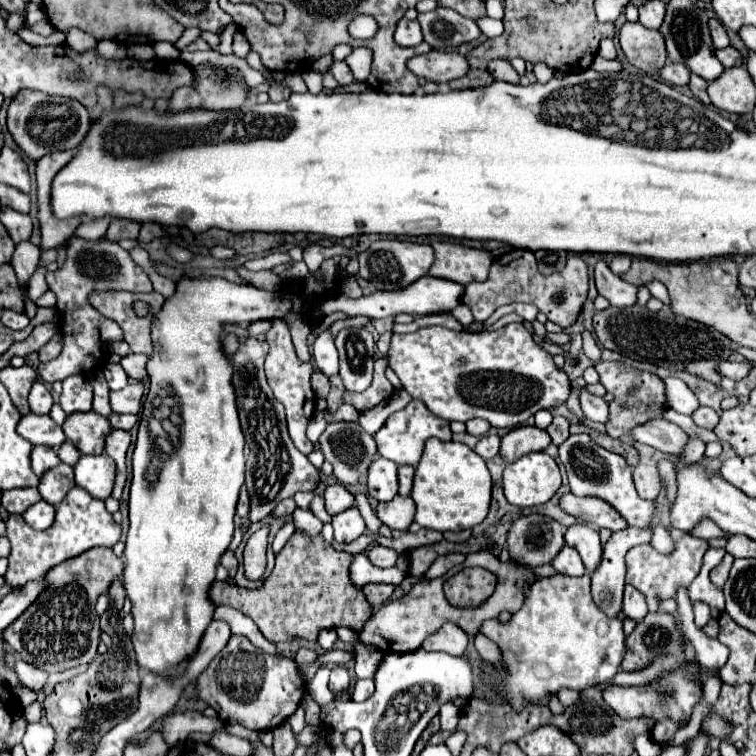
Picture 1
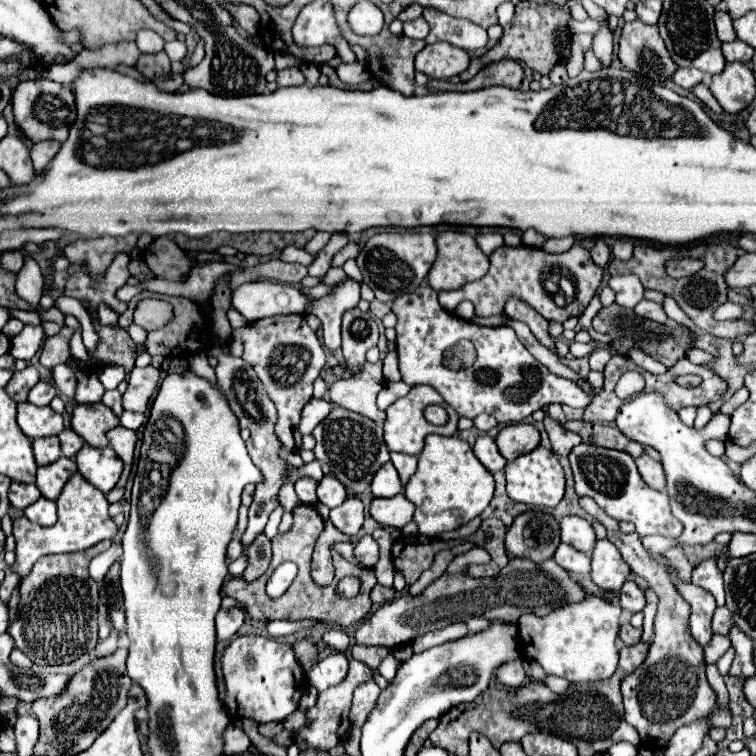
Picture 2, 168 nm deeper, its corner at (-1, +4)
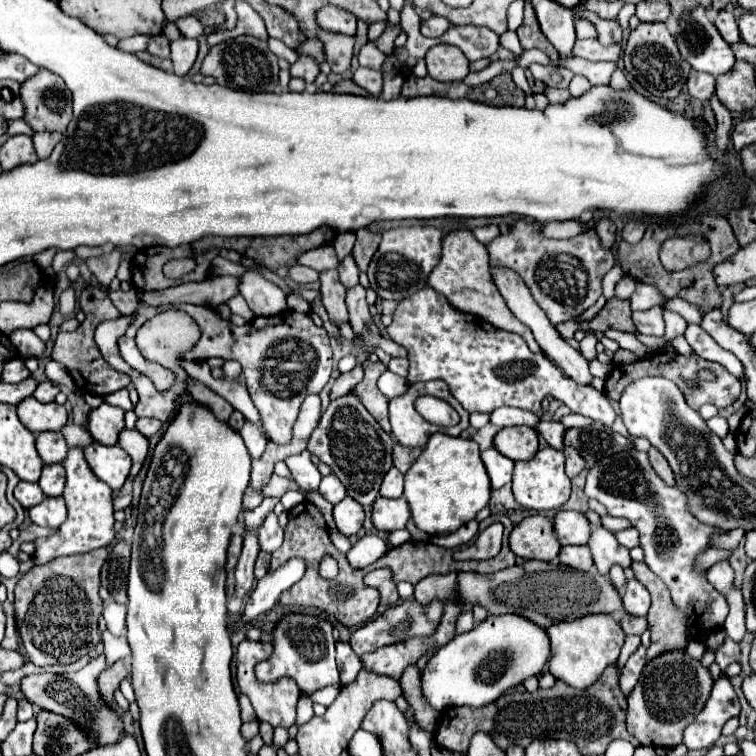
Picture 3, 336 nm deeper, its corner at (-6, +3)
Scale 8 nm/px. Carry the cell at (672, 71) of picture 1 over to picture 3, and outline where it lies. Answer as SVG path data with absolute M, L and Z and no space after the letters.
M691 72L687 80L687 92L697 100L711 100L715 94L715 76L705 72Z

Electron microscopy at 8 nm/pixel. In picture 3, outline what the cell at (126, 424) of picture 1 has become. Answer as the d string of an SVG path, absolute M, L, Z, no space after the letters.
M139 418L135 428L137 428L137 430L141 430L141 432L149 438L149 436L157 434L157 432L163 428L163 422L161 422L161 420L153 420L153 418Z

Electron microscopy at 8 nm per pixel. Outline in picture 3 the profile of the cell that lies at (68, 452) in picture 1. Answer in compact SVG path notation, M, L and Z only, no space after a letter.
M67 424L61 432L63 432L63 436L65 436L65 440L67 440L67 444L69 444L71 448L73 448L73 446L81 446L81 448L85 448L85 446L89 446L89 444L93 442L93 436L91 436L89 430L83 428L83 426Z

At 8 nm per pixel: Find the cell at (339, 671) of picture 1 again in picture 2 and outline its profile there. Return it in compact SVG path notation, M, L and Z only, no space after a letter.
M332 653L326 659L312 665L312 669L308 671L308 679L312 687L324 691L332 685L338 685L346 677L346 671L348 671L348 657L344 653Z

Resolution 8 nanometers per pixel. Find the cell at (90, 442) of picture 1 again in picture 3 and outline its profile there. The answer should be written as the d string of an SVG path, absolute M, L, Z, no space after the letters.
M103 402L99 408L91 410L87 430L103 446L115 446L119 432L125 428L125 410Z

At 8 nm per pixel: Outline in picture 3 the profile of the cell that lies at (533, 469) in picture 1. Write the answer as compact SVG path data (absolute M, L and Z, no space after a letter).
M543 448L527 462L515 462L513 472L513 496L529 510L551 510L561 508L571 494L571 480L565 474L565 456L561 450Z

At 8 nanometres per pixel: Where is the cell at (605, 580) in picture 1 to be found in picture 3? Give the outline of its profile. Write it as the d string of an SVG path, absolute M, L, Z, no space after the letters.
M595 528L591 532L589 544L591 554L593 554L593 562L599 568L601 574L609 574L609 568L613 564L621 564L623 568L631 566L631 556L629 550L625 546L621 546L615 540L615 534L605 530L605 528Z

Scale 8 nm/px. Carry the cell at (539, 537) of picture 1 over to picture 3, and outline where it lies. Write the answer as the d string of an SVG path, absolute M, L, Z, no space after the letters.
M529 516L519 522L509 536L509 546L519 558L545 562L555 560L561 550L561 544L553 530L553 522L545 516Z

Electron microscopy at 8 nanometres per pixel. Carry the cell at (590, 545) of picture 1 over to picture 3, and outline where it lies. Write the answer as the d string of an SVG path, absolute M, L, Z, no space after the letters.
M559 510L553 518L553 526L555 526L555 534L557 534L561 546L587 544L589 542L591 526L581 512Z

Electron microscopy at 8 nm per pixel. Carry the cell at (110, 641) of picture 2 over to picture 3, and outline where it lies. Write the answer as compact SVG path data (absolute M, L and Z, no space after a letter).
M99 656L97 660L91 660L85 668L69 674L49 674L49 680L37 680L39 676L27 676L21 682L21 690L25 698L33 704L37 704L43 710L49 710L53 714L61 714L77 724L87 734L95 736L95 744L115 744L125 728L123 720L117 710L113 710L105 700L101 698L101 692L97 688L97 676L105 670L105 658Z

